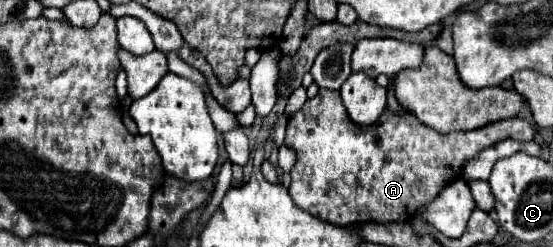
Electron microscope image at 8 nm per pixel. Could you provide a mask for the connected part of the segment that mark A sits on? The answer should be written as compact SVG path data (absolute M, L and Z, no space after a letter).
M320 88L318 94L312 100L306 100L306 104L298 112L294 112L288 120L284 144L296 154L296 164L290 170L292 184L288 192L300 208L308 210L310 214L318 214L320 218L326 220L330 218L332 224L360 226L366 222L380 222L380 224L408 222L422 210L424 204L432 202L438 196L438 192L456 178L456 172L450 164L460 164L460 174L462 174L462 166L480 150L504 138L530 142L534 140L534 136L536 136L536 126L522 118L498 120L470 132L440 134L428 128L426 124L422 124L414 114L400 116L390 110L386 110L376 124L358 126L348 118L340 94Z

